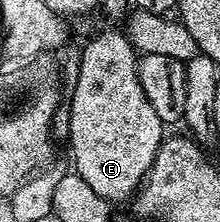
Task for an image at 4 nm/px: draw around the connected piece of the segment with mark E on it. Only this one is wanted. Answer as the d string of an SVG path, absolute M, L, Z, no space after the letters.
M122 29L119 30L103 30L88 46L82 47L83 55L80 60L80 75L77 76L77 84L75 91L69 99L71 107L71 119L66 128L66 133L71 134L71 158L75 161L73 166L74 173L81 176L81 180L85 180L85 184L89 184L89 188L93 188L93 192L97 192L97 196L106 198L108 203L116 204L115 202L123 202L132 197L135 191L138 190L143 183L144 176L149 172L149 168L153 164L153 160L157 156L157 148L163 143L165 137L165 123L157 116L157 112L153 112L153 104L149 104L149 100L145 96L145 92L141 88L139 78L135 75L137 65L137 51L131 47L131 42L127 39L126 33Z

